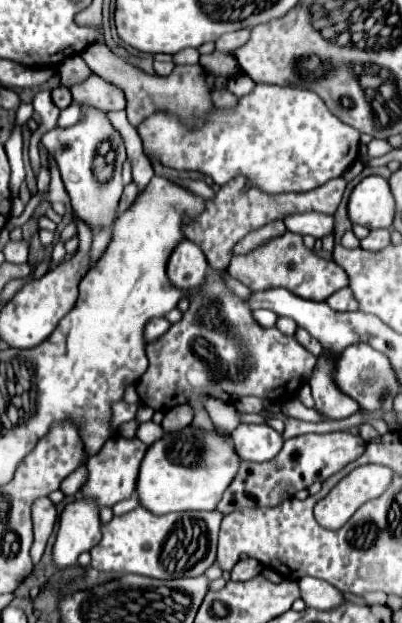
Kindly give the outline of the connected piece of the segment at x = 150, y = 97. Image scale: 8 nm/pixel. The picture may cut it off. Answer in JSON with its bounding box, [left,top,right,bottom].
[81,43,213,127]

